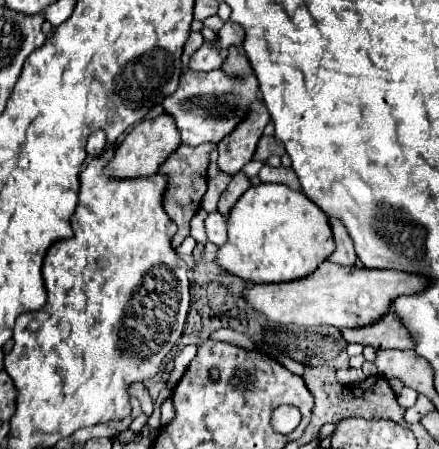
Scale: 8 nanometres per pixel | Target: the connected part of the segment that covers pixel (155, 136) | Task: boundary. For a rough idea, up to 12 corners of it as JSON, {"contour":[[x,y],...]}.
{"contour":[[163,113],[135,125],[105,165],[113,179],[155,175],[181,145]]}

